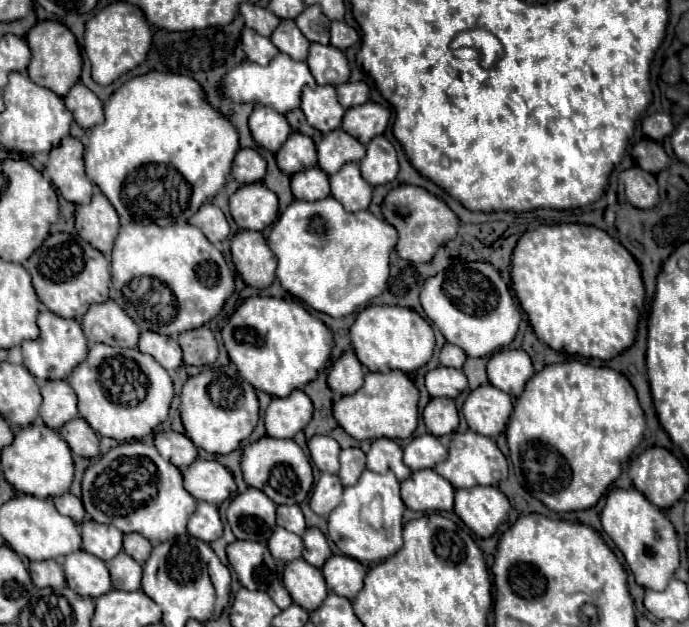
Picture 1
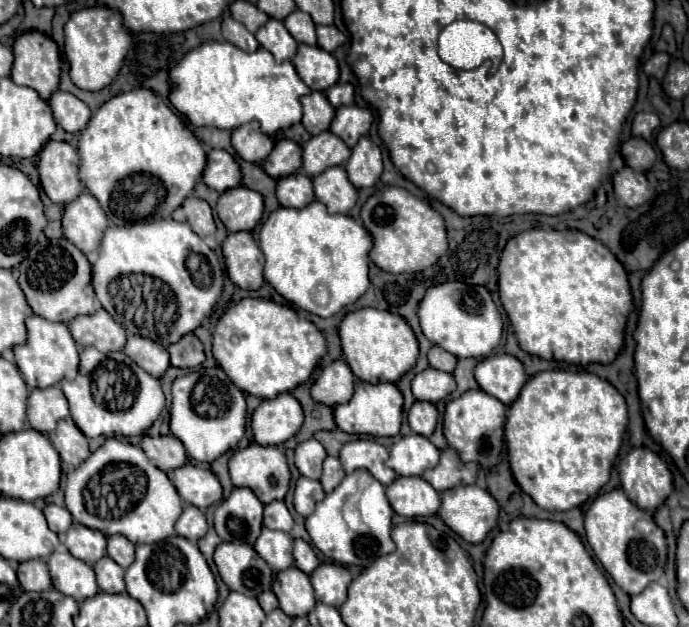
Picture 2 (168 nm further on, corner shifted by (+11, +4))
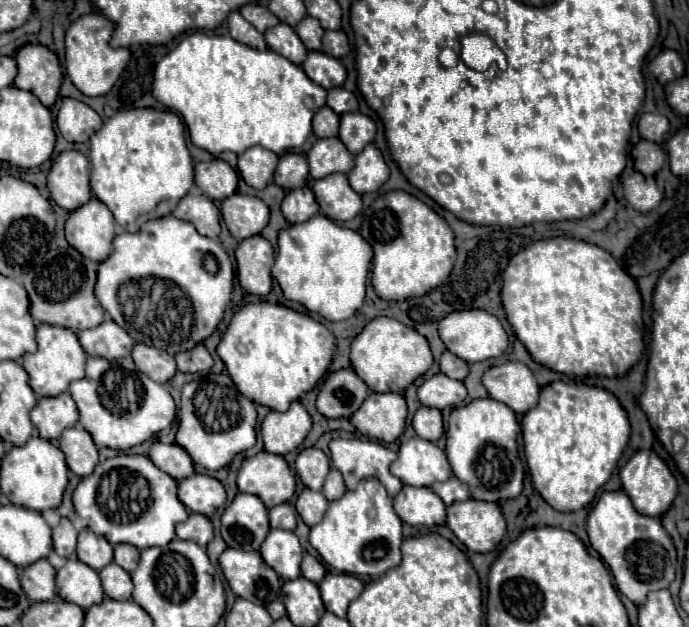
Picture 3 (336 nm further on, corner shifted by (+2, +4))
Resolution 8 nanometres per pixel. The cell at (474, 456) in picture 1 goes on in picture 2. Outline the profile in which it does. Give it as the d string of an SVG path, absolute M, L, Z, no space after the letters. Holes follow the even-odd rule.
M448 446L440 452L440 464L432 470L426 470L422 476L438 492L444 492L460 484L476 484L480 472L482 470L480 466L476 466L476 462L460 462L460 454L456 454L456 450Z

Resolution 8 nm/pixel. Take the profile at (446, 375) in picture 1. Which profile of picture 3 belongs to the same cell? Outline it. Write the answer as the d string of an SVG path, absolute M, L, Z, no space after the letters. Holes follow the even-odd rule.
M435 374L419 386L417 396L423 406L443 410L443 408L459 406L465 400L467 390L463 382L457 382L445 374Z

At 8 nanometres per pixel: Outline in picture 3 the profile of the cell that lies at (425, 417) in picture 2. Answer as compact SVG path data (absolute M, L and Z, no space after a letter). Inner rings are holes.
M421 406L413 416L413 428L415 428L419 438L429 440L429 442L437 442L441 438L441 434L443 434L441 412L435 410L435 408Z

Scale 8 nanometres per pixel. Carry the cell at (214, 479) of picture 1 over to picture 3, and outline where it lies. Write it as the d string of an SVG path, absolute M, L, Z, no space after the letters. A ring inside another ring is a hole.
M193 474L181 480L177 488L177 496L185 508L205 516L211 516L227 500L223 484L207 474Z

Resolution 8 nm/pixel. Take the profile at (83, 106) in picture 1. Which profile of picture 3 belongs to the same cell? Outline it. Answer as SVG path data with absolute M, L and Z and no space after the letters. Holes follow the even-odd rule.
M63 98L57 114L57 128L67 142L87 142L101 128L99 114L75 98Z

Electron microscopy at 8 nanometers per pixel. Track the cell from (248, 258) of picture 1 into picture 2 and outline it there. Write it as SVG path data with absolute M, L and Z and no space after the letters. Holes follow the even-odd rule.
M230 232L222 244L226 272L244 290L258 290L264 284L264 254L250 232Z

